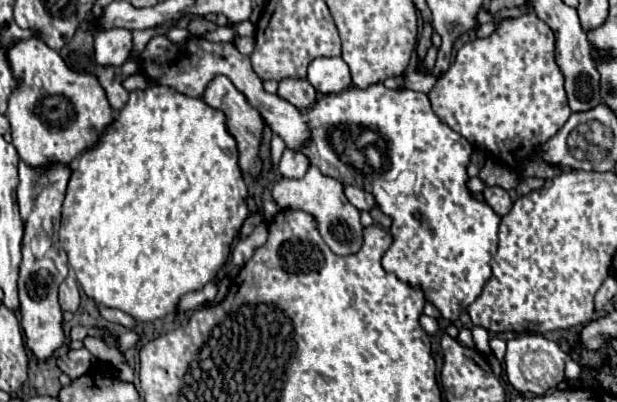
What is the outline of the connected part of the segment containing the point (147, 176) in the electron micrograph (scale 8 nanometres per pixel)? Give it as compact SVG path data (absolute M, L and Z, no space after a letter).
M153 85L143 91L131 91L127 105L115 113L115 119L105 131L101 133L95 147L83 151L79 159L73 163L73 175L69 179L67 197L63 201L63 217L61 217L61 229L59 229L59 243L67 251L69 265L73 267L79 285L83 291L99 305L115 307L137 321L155 321L179 305L179 299L185 293L203 289L205 283L213 281L217 277L217 271L223 267L223 263L229 257L233 237L239 233L239 227L243 225L245 217L249 215L247 209L247 185L243 181L239 163L237 163L237 141L229 131L225 131L225 113L209 107L203 99L187 97L179 91L173 91L171 87Z

